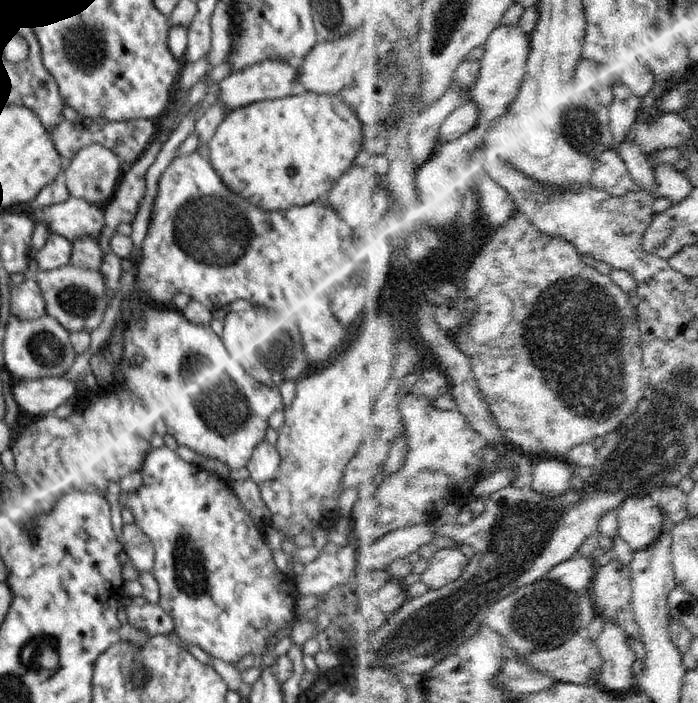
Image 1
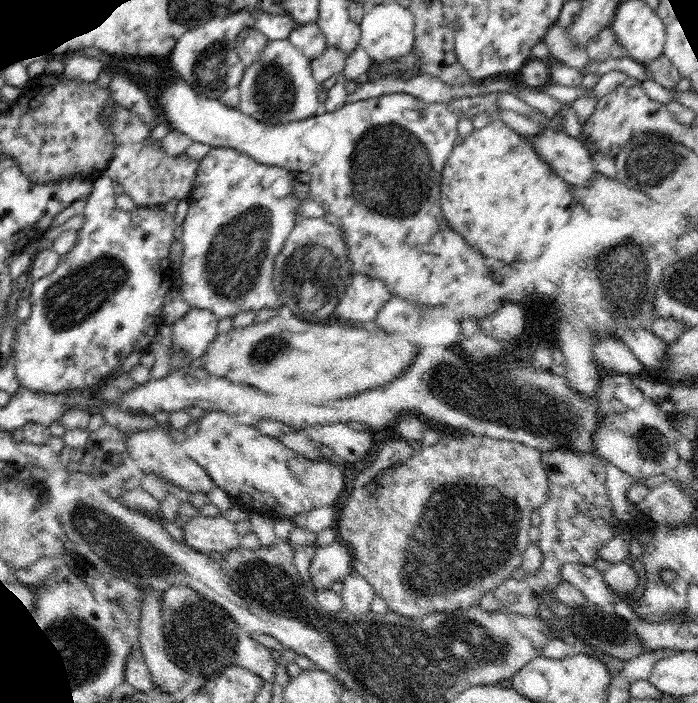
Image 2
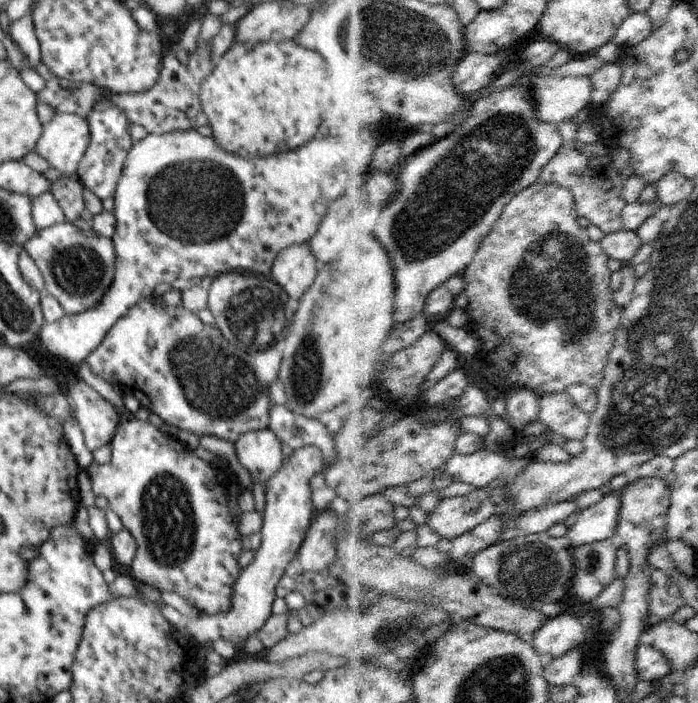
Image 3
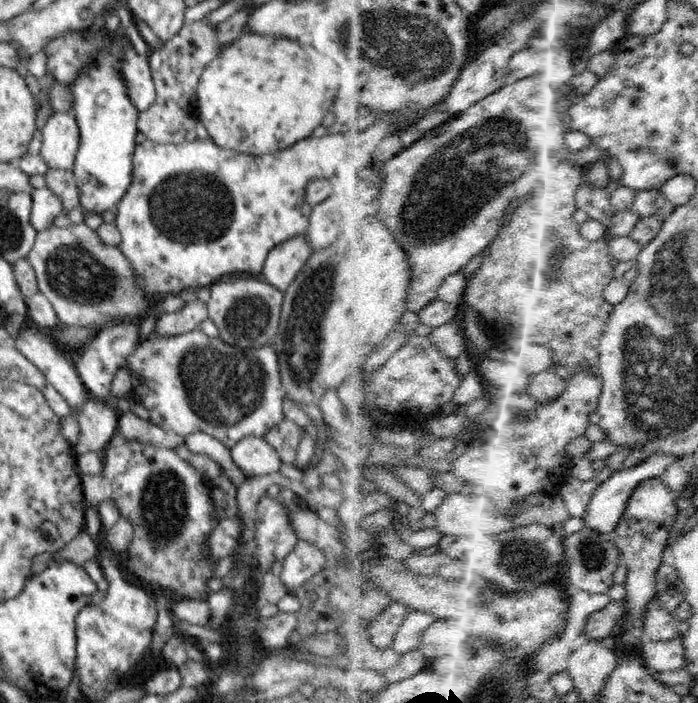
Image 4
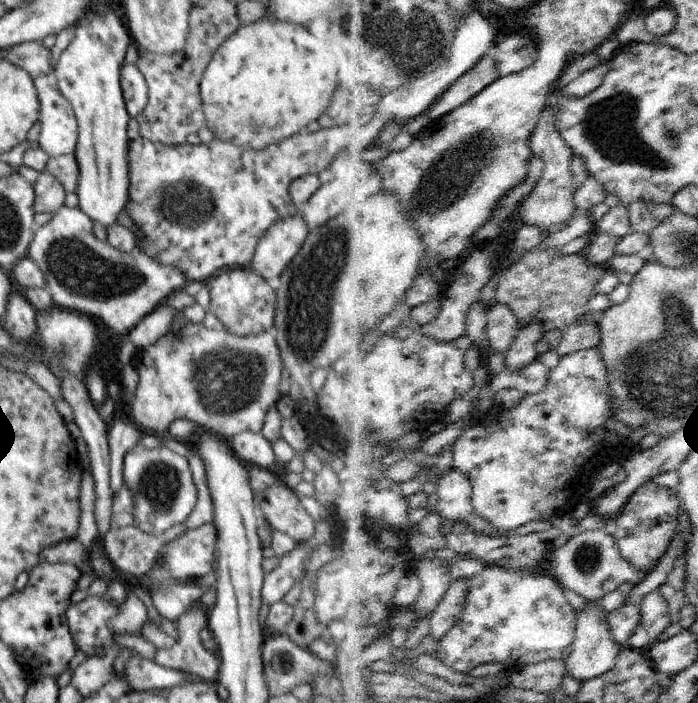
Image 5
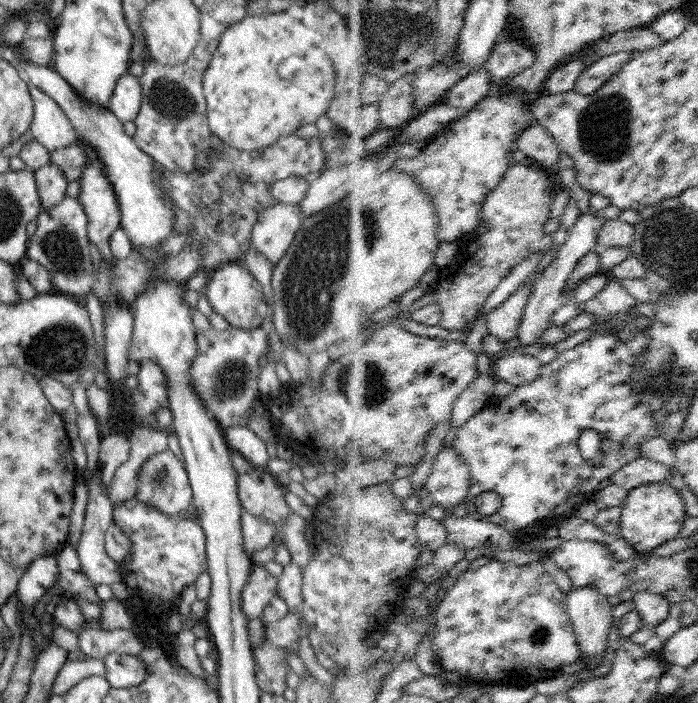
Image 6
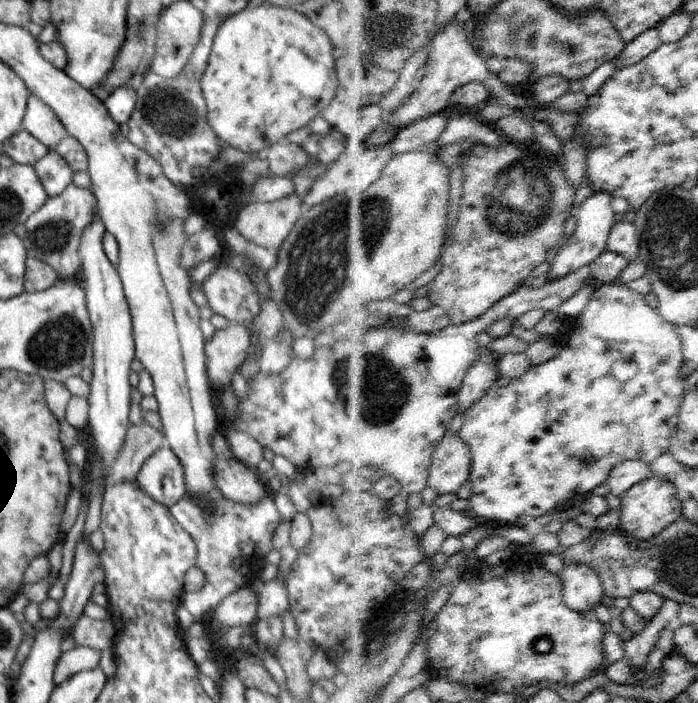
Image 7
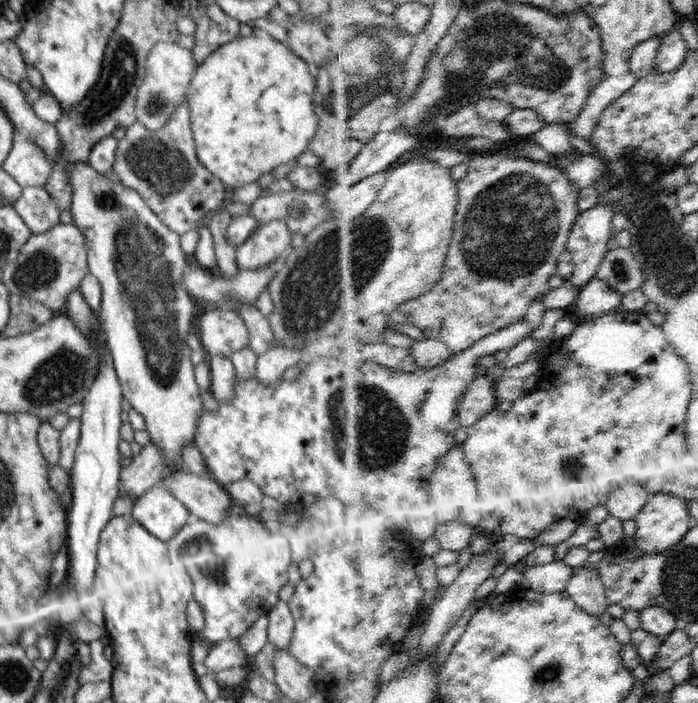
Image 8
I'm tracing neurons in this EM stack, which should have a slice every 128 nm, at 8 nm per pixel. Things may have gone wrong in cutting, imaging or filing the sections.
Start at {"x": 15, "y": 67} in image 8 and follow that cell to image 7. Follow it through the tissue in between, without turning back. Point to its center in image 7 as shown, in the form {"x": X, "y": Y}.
{"x": 14, "y": 10}

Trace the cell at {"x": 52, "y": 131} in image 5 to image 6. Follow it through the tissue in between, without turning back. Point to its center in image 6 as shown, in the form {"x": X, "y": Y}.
{"x": 51, "y": 126}

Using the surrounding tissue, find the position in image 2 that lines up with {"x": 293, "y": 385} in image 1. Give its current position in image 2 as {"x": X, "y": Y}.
{"x": 285, "y": 312}

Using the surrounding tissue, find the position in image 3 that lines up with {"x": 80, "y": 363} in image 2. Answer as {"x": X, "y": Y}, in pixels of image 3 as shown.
{"x": 235, "y": 564}

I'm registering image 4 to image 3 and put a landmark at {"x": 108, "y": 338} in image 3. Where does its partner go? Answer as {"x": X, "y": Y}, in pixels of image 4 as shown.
{"x": 107, "y": 343}

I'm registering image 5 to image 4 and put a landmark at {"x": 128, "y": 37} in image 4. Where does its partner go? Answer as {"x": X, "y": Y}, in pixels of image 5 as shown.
{"x": 129, "y": 32}

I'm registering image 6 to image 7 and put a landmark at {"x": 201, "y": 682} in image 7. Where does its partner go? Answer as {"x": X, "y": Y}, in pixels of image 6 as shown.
{"x": 201, "y": 682}

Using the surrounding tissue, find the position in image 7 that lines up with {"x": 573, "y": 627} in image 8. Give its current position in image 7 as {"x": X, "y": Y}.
{"x": 562, "y": 602}

